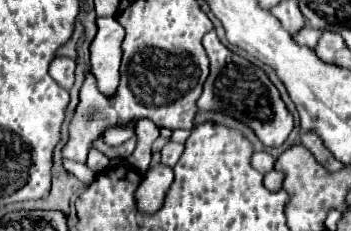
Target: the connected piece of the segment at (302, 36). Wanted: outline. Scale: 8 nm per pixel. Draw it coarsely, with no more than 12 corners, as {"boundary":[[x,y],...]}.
{"boundary":[[309,24],[295,34],[295,42],[315,50],[321,30]]}

